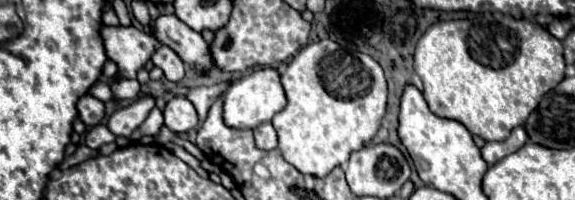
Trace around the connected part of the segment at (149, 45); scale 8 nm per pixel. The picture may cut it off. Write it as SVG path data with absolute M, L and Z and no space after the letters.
M103 26L103 40L109 60L117 62L119 74L125 78L135 78L137 70L143 68L161 46L153 34L147 34L133 26Z

